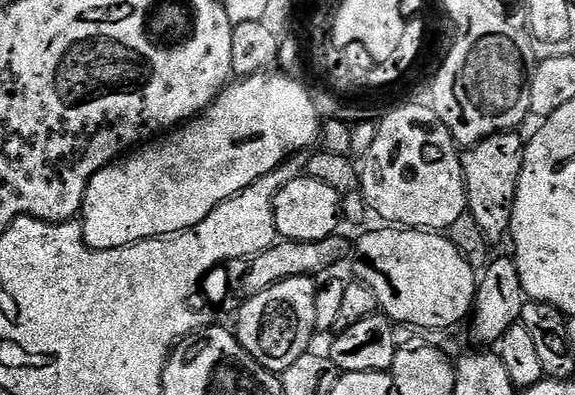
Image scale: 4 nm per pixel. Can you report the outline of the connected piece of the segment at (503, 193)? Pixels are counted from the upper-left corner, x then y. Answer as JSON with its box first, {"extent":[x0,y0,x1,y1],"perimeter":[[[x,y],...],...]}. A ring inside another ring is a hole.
{"extent":[461,132,526,244],"perimeter":[[[518,132],[493,134],[469,147],[461,155],[467,211],[476,220],[476,224],[480,224],[487,242],[491,244],[497,244],[501,238],[505,239],[510,232],[516,188],[526,151],[524,138],[520,135]]]}

